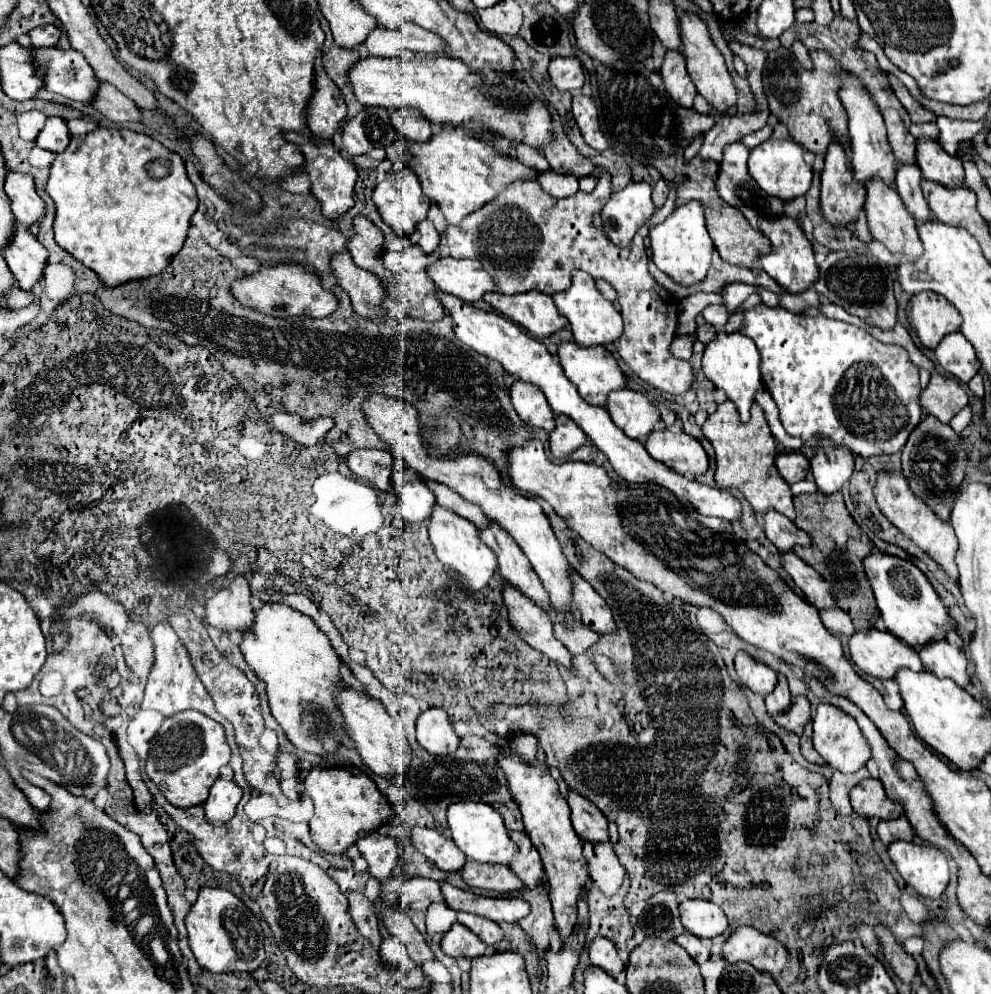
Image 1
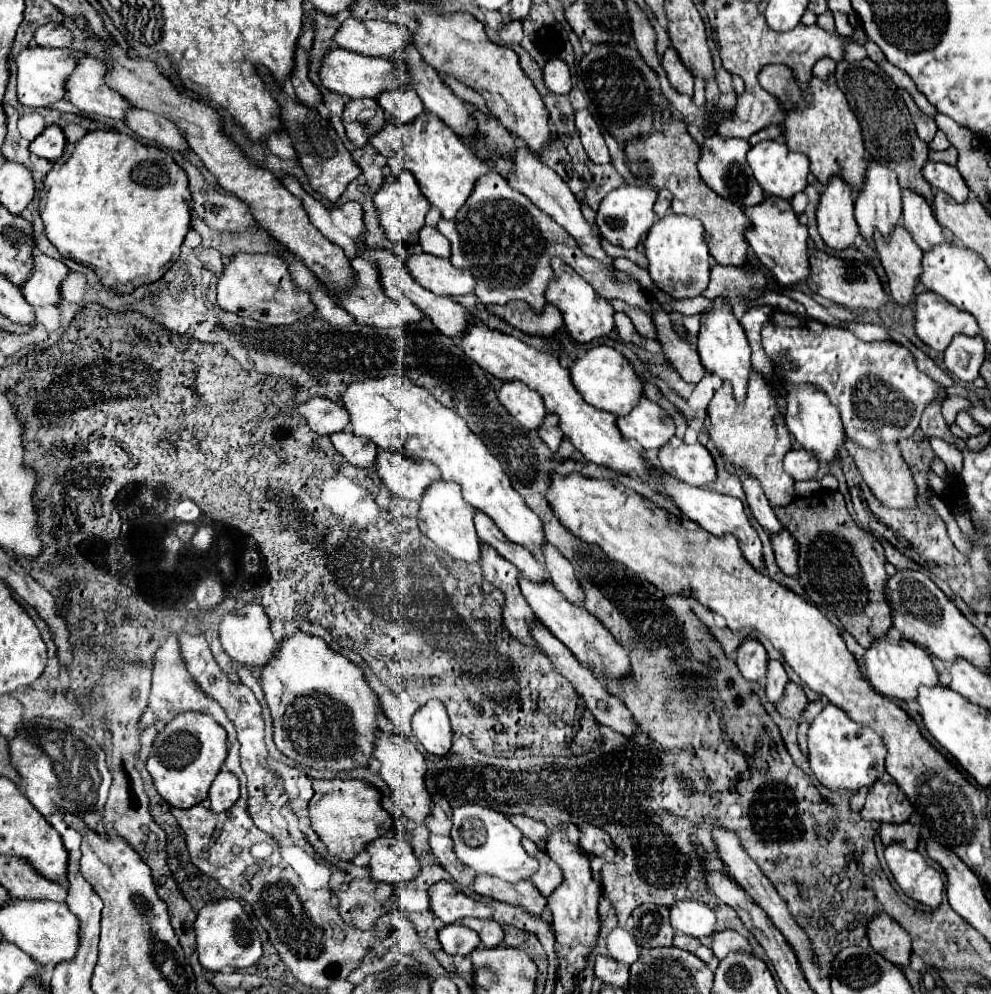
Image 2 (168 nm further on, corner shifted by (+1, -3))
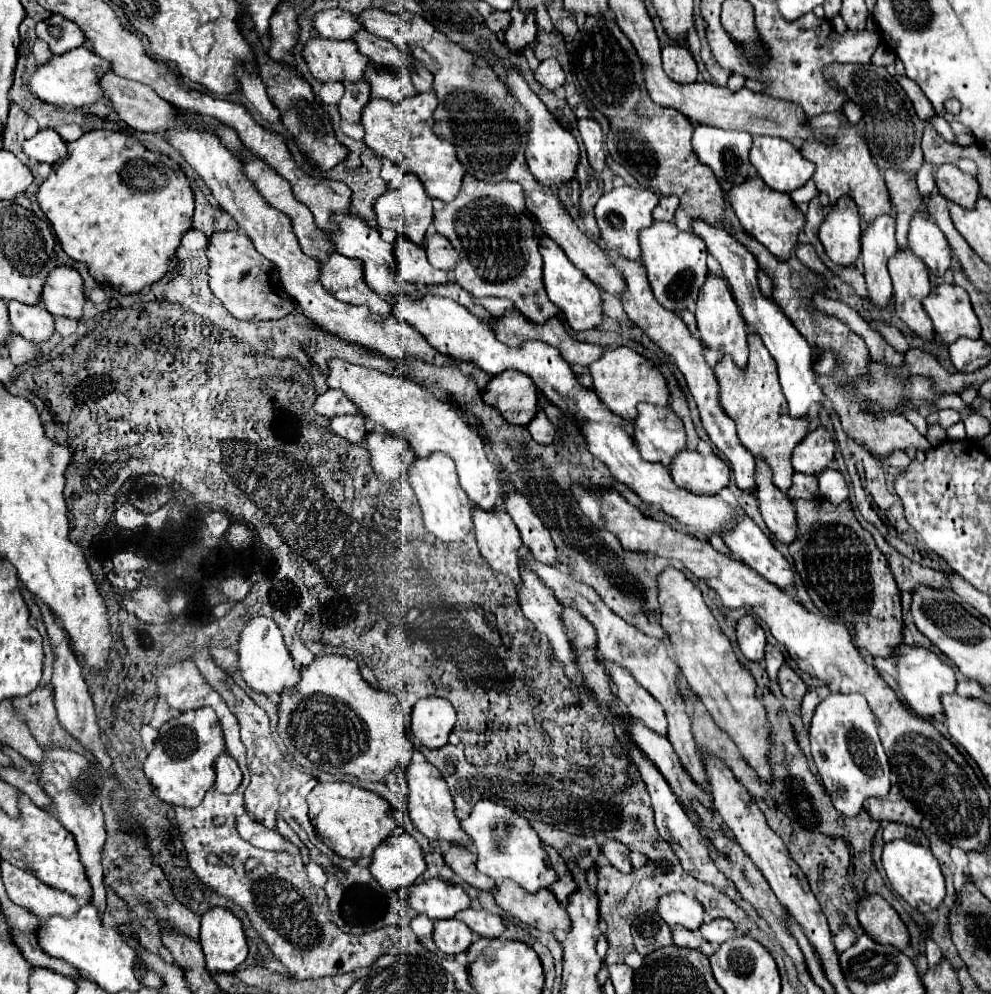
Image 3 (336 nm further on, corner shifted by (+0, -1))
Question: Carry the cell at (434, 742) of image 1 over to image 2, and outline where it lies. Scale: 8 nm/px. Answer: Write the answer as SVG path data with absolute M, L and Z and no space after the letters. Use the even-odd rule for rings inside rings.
M439 699L427 701L415 715L413 715L413 733L421 741L427 753L433 755L447 755L451 749L451 725L447 711Z

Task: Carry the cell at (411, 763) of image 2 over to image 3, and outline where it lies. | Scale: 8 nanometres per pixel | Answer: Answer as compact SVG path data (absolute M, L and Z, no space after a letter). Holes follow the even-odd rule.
M428 761L418 763L418 765L410 763L406 777L408 777L408 787L410 787L410 799L408 799L410 801L410 817L412 817L414 827L424 837L428 837L432 841L446 841L446 843L470 847L472 839L464 833L460 819L454 813L454 799L452 799L450 789L448 789L444 777L440 775L440 771Z

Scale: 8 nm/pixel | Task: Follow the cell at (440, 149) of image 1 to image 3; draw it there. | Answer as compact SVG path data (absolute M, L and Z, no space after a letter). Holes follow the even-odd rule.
M432 91L416 93L410 99L404 99L400 103L391 103L388 99L376 99L372 97L366 107L362 109L360 123L364 128L366 145L380 157L386 157L400 165L403 171L414 173L420 177L426 193L432 199L442 199L444 203L452 201L452 197L458 195L464 167L460 167L460 161L456 159L456 151L452 149L452 143L442 141L432 131L432 111L436 109L436 95Z

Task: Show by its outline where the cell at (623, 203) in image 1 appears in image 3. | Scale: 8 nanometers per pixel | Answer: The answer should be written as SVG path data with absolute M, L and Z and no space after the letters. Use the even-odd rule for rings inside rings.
M616 187L604 193L596 203L596 221L600 227L600 239L610 253L636 261L640 257L638 233L652 223L652 209L658 205L658 195L648 189L634 189L634 187Z

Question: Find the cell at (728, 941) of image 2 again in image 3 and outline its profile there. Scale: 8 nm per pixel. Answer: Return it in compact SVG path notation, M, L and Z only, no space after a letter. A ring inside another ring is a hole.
M712 919L710 923L704 923L704 927L700 927L700 933L706 941L718 947L722 941L734 937L734 925L728 919Z

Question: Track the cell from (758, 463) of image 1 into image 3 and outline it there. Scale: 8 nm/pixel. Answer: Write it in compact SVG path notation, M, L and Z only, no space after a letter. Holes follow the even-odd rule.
M750 329L748 331L748 345L750 345L750 357L744 369L736 367L730 355L724 355L716 367L714 373L720 383L720 403L730 415L738 427L738 437L744 443L744 447L752 455L760 455L774 473L774 483L780 487L780 491L788 491L792 483L792 451L794 447L806 437L808 433L808 419L806 417L790 417L788 403L784 399L784 393L780 391L778 375L776 375L776 361L764 347L760 335Z

